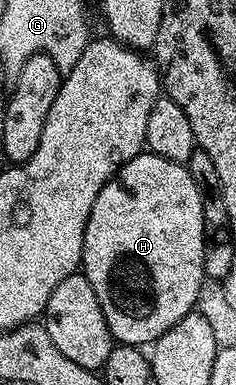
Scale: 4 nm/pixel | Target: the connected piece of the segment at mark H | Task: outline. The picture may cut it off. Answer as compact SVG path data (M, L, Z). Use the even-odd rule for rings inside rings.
M149 151L137 153L131 161L124 163L116 171L114 178L108 183L104 183L100 195L96 195L96 203L92 203L92 215L88 219L84 231L80 269L81 272L85 273L88 283L92 283L92 291L96 291L96 299L100 299L100 311L104 311L104 319L110 328L111 338L117 344L149 346L157 337L164 335L164 331L176 327L176 323L180 323L180 319L184 319L184 315L195 312L206 277L204 271L204 207L202 206L202 198L196 183L192 183L192 175L186 165L172 163L172 159L164 159Z

